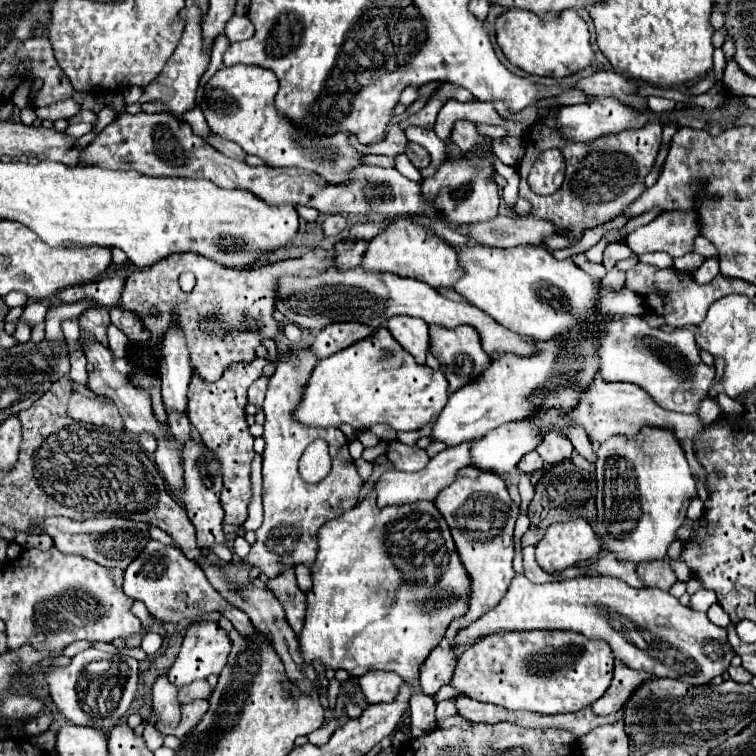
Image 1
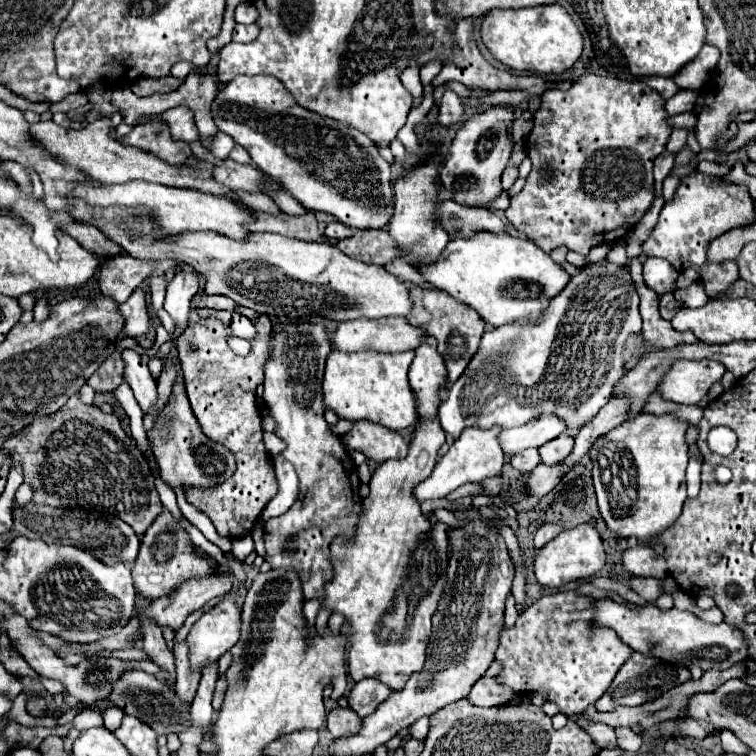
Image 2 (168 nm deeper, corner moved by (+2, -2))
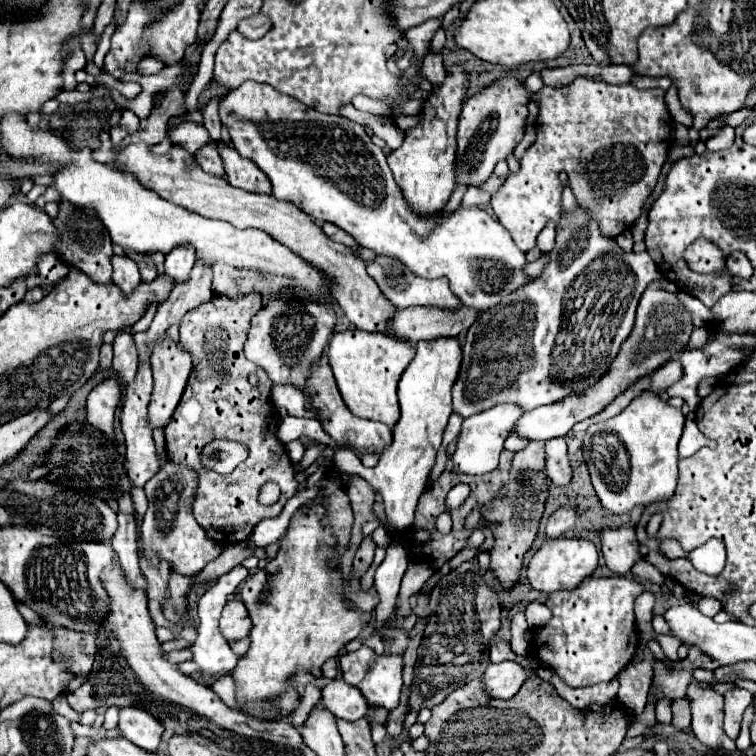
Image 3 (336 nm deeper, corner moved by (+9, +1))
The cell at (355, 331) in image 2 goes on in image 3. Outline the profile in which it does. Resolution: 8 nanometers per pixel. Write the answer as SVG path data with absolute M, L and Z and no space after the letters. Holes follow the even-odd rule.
M461 306L459 312L439 308L397 310L389 322L389 334L417 344L419 340L433 340L439 336L459 336L473 324L475 318L477 312L467 306Z

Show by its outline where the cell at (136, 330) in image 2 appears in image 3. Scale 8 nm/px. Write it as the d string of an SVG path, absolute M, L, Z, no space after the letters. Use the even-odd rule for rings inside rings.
M113 256L113 280L115 284L121 288L123 294L131 294L139 284L141 284L141 276L139 276L139 268L131 258L125 256Z

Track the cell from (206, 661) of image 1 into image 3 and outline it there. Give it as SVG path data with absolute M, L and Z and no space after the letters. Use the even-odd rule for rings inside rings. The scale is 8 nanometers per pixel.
M229 600L221 612L219 620L219 630L225 636L227 642L231 640L241 640L249 634L251 620L247 616L247 610L241 600Z

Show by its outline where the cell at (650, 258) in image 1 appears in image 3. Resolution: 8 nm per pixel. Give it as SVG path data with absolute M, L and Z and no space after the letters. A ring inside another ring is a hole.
M569 186L563 188L563 210L565 216L561 220L561 232L557 232L557 244L551 250L551 262L545 272L533 282L505 296L495 310L477 316L477 320L467 330L467 342L463 342L463 362L453 384L455 414L469 418L477 412L507 402L527 410L529 404L523 402L523 394L541 396L537 398L539 402L533 402L533 406L541 406L563 400L563 396L573 392L585 392L593 388L601 376L605 376L613 356L617 356L621 344L627 340L629 332L633 332L635 308L643 290L661 278L657 264L647 252L625 254L613 238L601 236L597 222L577 206Z

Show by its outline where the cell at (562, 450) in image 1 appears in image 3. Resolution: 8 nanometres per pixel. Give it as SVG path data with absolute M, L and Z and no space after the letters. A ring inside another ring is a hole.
M553 438L545 442L545 460L547 460L547 476L553 484L565 486L571 480L571 466L567 458L567 442L565 438Z

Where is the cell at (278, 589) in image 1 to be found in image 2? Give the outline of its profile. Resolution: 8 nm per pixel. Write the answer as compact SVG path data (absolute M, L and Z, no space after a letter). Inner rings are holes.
M334 709L328 715L328 731L334 739L342 739L348 735L356 735L356 731L362 729L360 717L356 713L350 713L348 709Z

